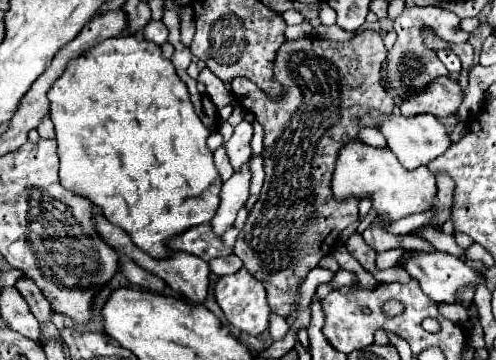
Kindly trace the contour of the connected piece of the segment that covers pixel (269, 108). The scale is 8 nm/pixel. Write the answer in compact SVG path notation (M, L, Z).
M359 31L351 41L335 43L329 39L301 37L295 41L285 41L279 47L273 67L273 79L281 83L281 97L271 99L261 87L251 79L235 77L229 87L243 109L251 111L255 119L263 125L263 161L265 161L265 183L261 197L247 217L245 229L239 233L233 253L243 261L243 267L265 285L267 299L273 313L287 317L295 309L295 293L305 275L319 263L321 257L329 255L341 231L357 221L357 199L337 201L331 193L331 175L337 159L337 151L351 139L357 139L361 125L375 127L367 109L377 107L383 113L393 111L393 99L379 85L379 67L387 57L383 37L377 31Z

